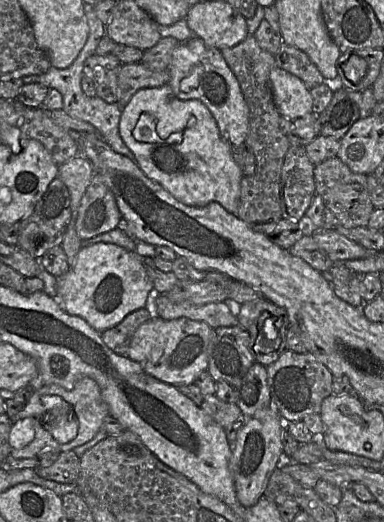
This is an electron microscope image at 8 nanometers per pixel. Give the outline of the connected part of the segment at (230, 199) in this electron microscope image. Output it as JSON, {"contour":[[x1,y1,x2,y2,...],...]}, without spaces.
{"contour":[[165,84,138,90,122,108,119,123,121,138,146,177,161,185,185,205,203,207,216,202,237,217,240,185,244,176,233,159,230,144,222,138,215,118,201,101,180,100,171,87]]}

